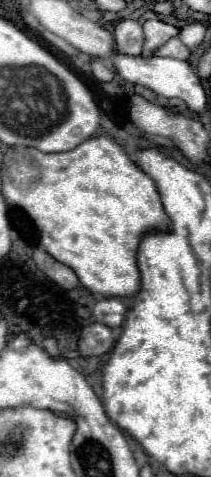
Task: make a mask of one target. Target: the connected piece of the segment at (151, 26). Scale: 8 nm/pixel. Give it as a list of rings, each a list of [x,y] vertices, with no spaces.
[[[147,20],[143,24],[143,32],[145,32],[145,44],[141,56],[153,56],[159,46],[163,46],[169,38],[179,34],[179,28],[173,24],[165,24],[161,20]]]

